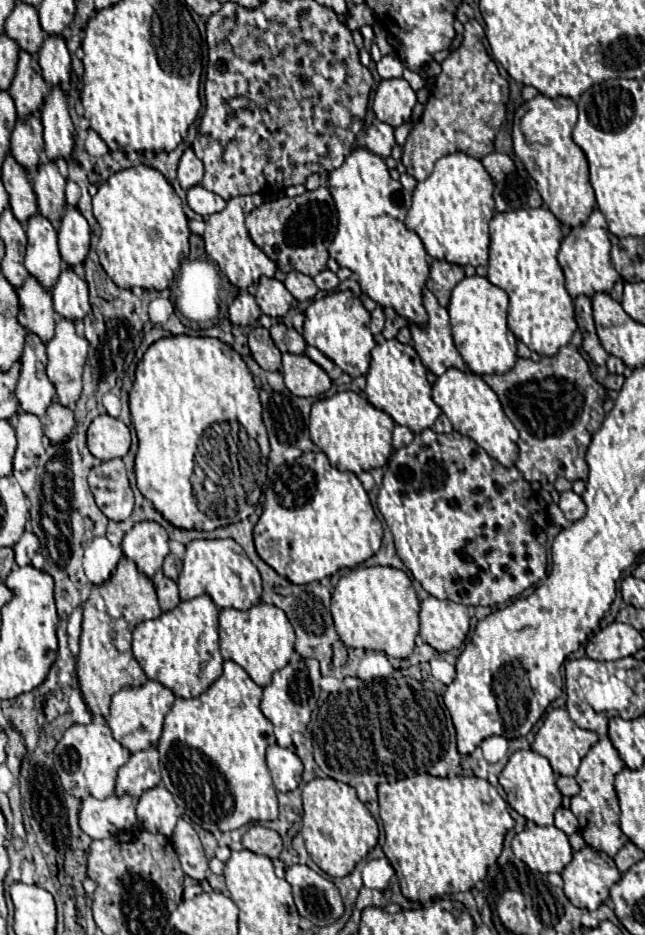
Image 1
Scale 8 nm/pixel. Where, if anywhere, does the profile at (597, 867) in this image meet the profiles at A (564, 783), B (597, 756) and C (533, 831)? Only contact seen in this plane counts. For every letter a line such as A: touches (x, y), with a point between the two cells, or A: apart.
A: apart
B: touches (600, 850)
C: touches (568, 863)

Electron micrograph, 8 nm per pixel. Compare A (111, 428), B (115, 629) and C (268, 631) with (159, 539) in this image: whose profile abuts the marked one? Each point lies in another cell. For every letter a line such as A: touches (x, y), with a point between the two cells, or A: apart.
A: apart
B: touches (136, 566)
C: apart

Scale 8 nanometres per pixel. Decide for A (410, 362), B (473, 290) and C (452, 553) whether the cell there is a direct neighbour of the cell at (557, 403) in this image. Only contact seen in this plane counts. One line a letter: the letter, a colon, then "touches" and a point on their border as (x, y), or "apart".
A: apart
B: touches (501, 373)
C: touches (523, 475)

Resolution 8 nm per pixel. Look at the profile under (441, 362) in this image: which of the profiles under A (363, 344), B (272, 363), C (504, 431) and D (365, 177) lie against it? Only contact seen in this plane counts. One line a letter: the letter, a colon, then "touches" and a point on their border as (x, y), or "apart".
A: apart
B: apart
C: touches (453, 367)
D: touches (424, 308)

